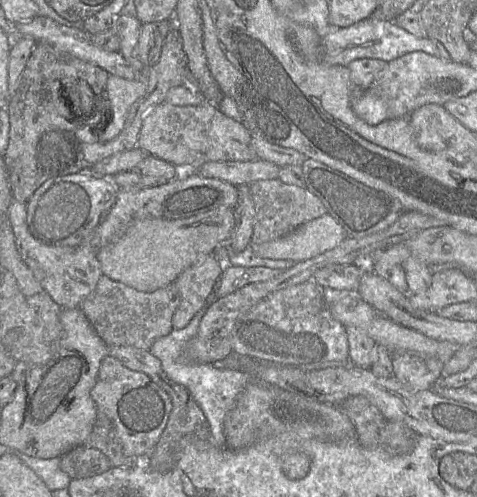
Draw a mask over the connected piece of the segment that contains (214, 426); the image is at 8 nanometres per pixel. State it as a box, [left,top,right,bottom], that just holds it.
[149,280,260,447]

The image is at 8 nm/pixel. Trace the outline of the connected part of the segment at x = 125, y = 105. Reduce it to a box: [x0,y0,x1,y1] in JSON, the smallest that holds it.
[97,76,147,141]

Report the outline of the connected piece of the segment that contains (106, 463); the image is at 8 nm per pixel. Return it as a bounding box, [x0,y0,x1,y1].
[59,444,114,479]

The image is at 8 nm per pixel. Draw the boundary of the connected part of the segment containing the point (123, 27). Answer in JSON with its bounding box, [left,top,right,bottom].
[111,14,145,72]

